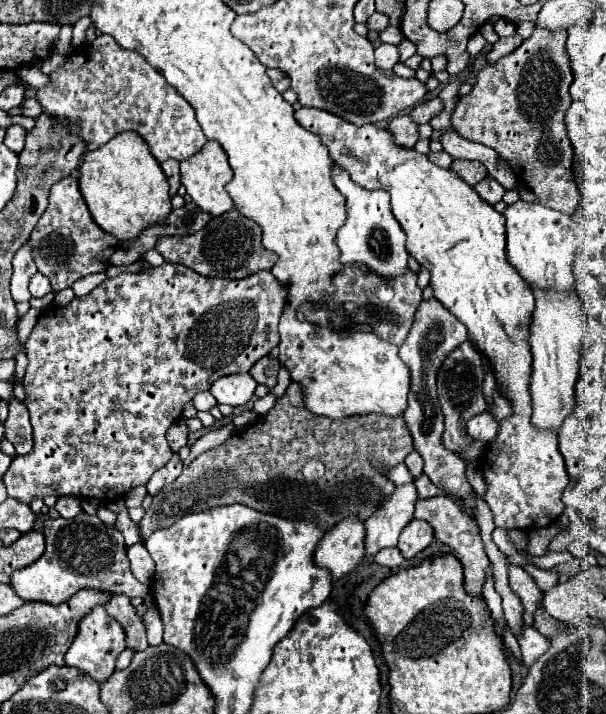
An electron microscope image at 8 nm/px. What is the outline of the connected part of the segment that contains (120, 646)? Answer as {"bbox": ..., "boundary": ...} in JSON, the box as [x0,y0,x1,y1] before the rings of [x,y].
{"bbox":[66,606,126,684],"boundary":[[[98,606],[80,622],[78,636],[72,642],[70,650],[66,652],[66,664],[76,666],[82,672],[88,672],[96,682],[102,684],[114,674],[114,662],[124,648],[126,648],[126,636],[122,626],[114,618],[110,618],[104,608]]]}

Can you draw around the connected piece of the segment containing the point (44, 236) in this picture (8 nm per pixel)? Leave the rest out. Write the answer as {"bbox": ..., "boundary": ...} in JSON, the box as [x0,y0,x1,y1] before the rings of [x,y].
{"bbox":[30,174,120,292],"boundary":[[[76,174],[56,182],[50,188],[48,208],[38,220],[30,236],[30,244],[34,246],[32,252],[34,252],[38,272],[50,280],[52,292],[62,292],[64,288],[70,288],[76,280],[88,274],[104,272],[110,264],[108,260],[112,252],[120,246],[120,242],[114,236],[102,232],[102,228],[92,220],[86,202],[82,198]]]}

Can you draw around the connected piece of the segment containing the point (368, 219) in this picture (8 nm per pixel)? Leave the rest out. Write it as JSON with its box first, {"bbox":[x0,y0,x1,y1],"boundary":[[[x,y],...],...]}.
{"bbox":[332,166,408,282],"boundary":[[[334,166],[332,168],[334,186],[346,196],[346,212],[348,220],[338,230],[336,244],[340,248],[340,262],[346,266],[364,266],[368,272],[380,276],[386,282],[396,280],[396,276],[404,276],[408,272],[408,252],[406,252],[406,234],[400,224],[394,220],[390,210],[390,196],[384,190],[364,190],[356,182],[350,180],[348,172]]]}

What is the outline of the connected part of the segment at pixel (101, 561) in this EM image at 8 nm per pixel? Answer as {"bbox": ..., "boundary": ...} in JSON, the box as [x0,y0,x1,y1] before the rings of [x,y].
{"bbox":[10,514,148,604],"boundary":[[[80,514],[72,520],[50,518],[44,524],[46,550],[40,560],[12,574],[10,586],[26,602],[62,604],[82,588],[94,588],[104,592],[120,592],[128,598],[144,598],[148,586],[140,584],[132,572],[126,556],[126,544],[122,534],[114,526],[106,526],[98,516]]]}

